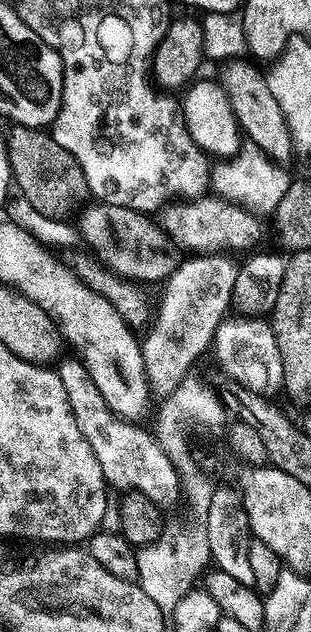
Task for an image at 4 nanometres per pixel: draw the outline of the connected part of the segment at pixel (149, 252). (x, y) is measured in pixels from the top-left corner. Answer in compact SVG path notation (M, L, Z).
M92 204L82 211L81 218L75 221L75 225L79 230L80 240L90 245L93 257L111 272L138 283L161 283L177 269L178 250L154 222L152 225L148 221L150 218L146 214L118 205Z

